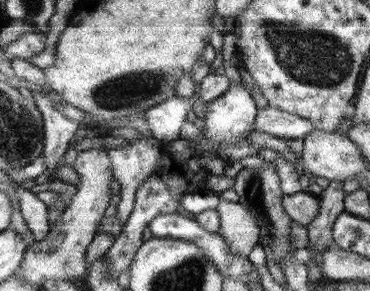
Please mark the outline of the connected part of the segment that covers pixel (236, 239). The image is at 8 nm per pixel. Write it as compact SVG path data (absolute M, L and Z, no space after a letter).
M221 193L216 194L220 198L219 205L216 208L220 215L220 228L218 232L223 235L222 238L226 240L226 244L230 247L232 253L238 253L238 255L248 257L251 250L260 240L258 221L252 216L252 213L239 202L224 200L220 197Z

